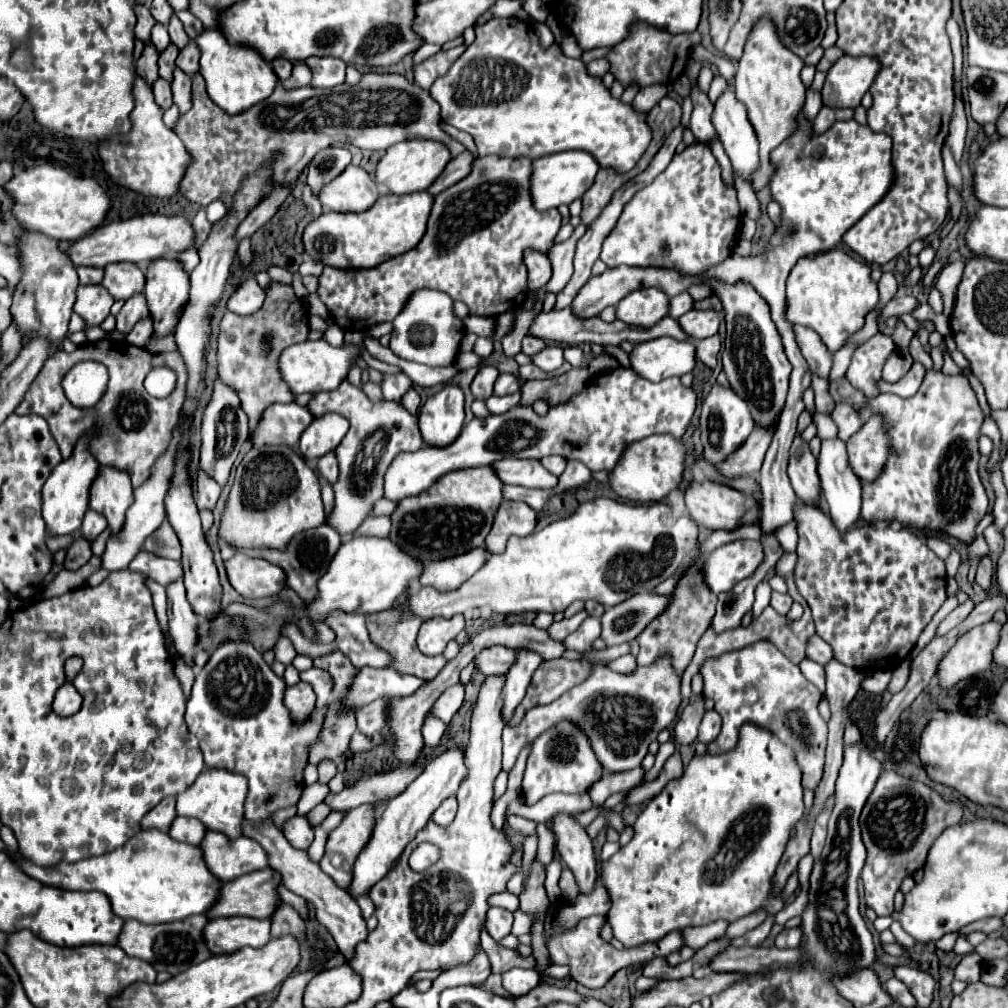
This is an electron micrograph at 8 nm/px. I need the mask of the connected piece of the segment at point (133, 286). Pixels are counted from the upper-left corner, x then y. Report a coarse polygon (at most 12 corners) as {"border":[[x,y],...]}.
{"border":[[108,264],[102,286],[114,300],[140,294],[146,284],[136,264]]}

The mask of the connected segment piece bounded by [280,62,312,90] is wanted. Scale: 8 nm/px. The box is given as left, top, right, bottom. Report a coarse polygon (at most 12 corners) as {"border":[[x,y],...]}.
{"border":[[304,62],[294,64],[292,76],[280,84],[288,90],[308,86],[312,70]]}

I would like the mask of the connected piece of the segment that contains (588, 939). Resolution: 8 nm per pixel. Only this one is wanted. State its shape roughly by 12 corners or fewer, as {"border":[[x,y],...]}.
{"border":[[604,916],[548,940],[570,978],[602,988],[618,970],[664,958],[680,932],[644,948],[616,950],[600,936]]}

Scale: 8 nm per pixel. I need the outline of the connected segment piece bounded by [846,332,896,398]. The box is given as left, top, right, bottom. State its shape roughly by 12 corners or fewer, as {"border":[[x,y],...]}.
{"border":[[874,334],[852,354],[846,378],[866,398],[880,394],[896,344]]}

